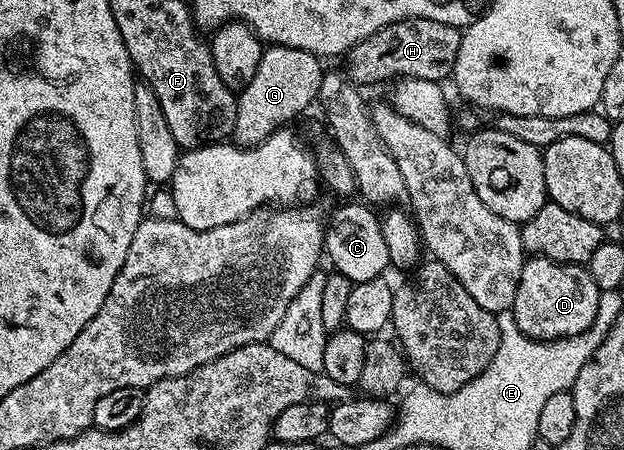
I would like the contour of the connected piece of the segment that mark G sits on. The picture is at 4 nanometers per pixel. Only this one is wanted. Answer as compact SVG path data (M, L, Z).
M269 45L262 60L258 60L258 72L254 80L239 91L236 99L236 119L232 138L238 146L257 146L262 144L275 130L287 127L320 96L322 76L325 67L320 67L321 59L302 48Z

